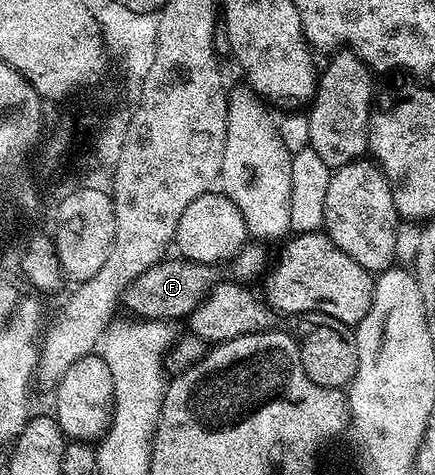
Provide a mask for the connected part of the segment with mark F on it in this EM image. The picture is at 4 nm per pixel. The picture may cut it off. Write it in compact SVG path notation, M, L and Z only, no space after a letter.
M174 258L162 259L159 264L153 264L125 288L121 303L134 314L134 318L167 323L172 321L171 319L190 316L199 306L201 299L211 287L210 266Z

